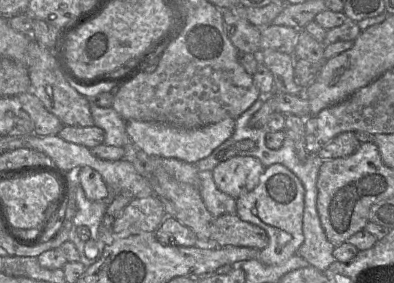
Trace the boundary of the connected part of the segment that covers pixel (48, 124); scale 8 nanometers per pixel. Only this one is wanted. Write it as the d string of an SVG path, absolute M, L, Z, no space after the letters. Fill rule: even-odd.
M27 91L16 97L20 101L22 109L31 117L35 135L58 135L63 127L61 121L50 113L35 95Z

